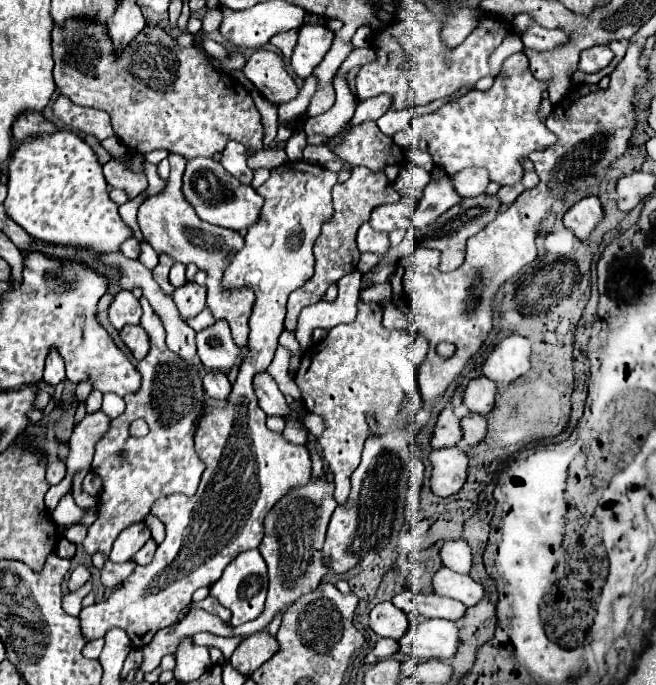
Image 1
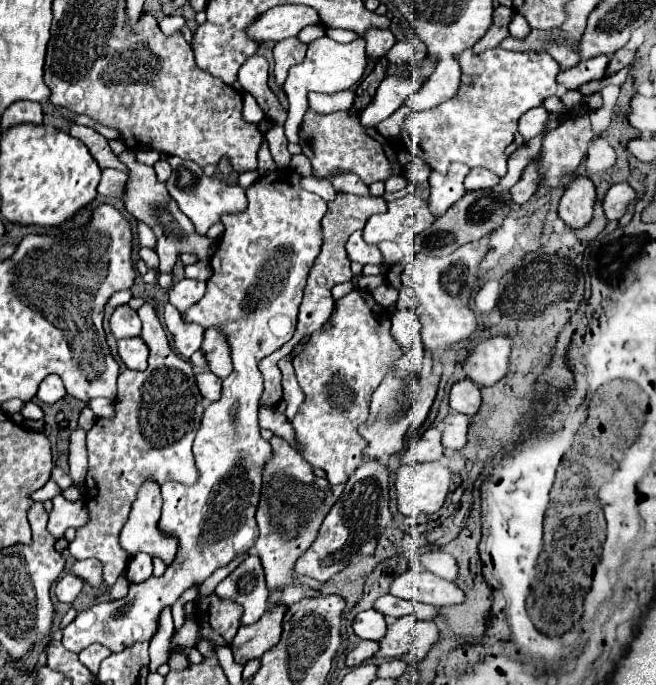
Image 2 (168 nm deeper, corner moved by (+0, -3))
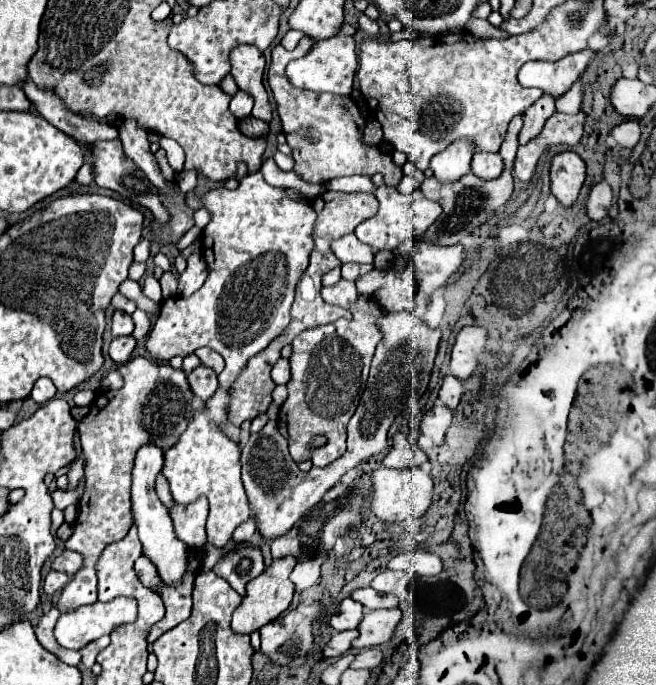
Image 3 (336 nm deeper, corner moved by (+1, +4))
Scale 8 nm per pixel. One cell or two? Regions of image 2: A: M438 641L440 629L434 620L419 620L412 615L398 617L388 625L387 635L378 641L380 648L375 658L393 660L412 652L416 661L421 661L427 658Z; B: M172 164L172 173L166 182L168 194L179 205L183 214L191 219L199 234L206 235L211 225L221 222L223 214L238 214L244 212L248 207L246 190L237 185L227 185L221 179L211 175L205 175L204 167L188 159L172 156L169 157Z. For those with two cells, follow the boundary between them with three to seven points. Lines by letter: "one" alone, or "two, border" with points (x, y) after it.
A: one
B: one

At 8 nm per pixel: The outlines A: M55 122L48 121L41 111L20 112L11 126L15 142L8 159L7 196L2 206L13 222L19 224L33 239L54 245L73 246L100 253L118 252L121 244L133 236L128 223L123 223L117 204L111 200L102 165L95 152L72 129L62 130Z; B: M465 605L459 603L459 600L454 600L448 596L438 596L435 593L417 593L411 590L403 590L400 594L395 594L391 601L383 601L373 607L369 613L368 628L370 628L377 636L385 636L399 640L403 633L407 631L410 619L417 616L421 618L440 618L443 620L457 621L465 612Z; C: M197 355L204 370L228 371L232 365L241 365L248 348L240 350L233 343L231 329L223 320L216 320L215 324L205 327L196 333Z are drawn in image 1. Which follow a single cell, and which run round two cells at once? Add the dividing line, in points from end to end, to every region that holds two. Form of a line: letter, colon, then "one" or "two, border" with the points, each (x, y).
A: two, border (59, 127), (50, 133), (36, 134), (15, 143)
B: two, border (390, 602), (405, 612), (410, 618)
C: one

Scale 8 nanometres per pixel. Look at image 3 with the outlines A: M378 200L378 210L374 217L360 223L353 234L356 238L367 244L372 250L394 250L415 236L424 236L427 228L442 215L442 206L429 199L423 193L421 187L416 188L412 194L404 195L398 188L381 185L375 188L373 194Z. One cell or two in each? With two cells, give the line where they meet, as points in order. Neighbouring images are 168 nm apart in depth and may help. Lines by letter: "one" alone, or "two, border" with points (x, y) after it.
A: one

